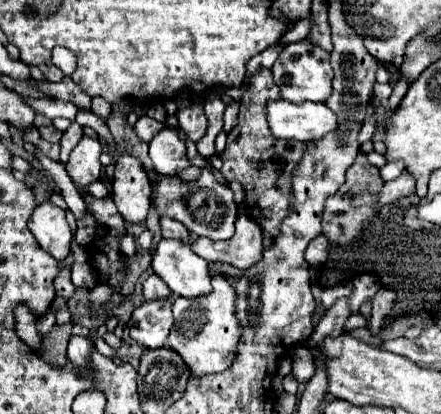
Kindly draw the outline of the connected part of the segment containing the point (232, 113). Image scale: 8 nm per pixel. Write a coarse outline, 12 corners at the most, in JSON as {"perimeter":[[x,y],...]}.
{"perimeter":[[238,102],[224,112],[224,130],[230,130],[238,118]]}

